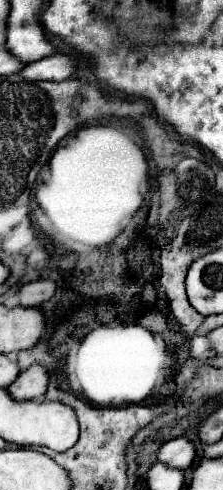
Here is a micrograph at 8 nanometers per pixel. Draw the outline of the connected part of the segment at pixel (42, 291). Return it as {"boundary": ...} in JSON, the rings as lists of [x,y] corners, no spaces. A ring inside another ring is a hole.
{"boundary":[[[39,279],[39,281],[25,283],[17,291],[17,297],[19,297],[19,305],[23,307],[39,307],[41,301],[45,303],[47,299],[53,297],[53,293],[55,293],[55,283],[47,279]],[[23,301],[33,301],[33,303],[23,303]]]}

